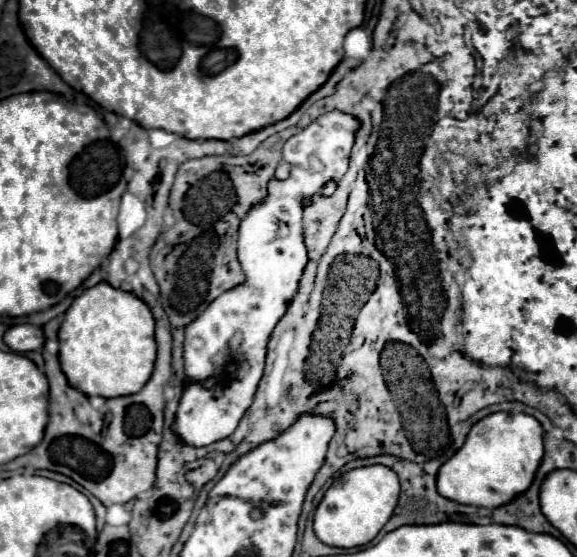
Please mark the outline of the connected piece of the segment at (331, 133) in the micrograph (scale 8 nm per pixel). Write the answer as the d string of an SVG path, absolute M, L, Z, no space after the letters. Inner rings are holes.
M329 111L293 135L283 147L283 161L291 165L289 177L285 181L271 181L267 199L241 221L237 255L245 281L221 293L185 329L183 359L191 383L181 397L173 431L187 445L205 447L229 437L249 409L263 377L269 337L295 299L299 279L309 261L303 241L303 201L319 193L327 181L339 181L347 173L357 127L361 127L361 121L355 115ZM217 373L227 377L217 381L215 387L205 387L203 381Z

